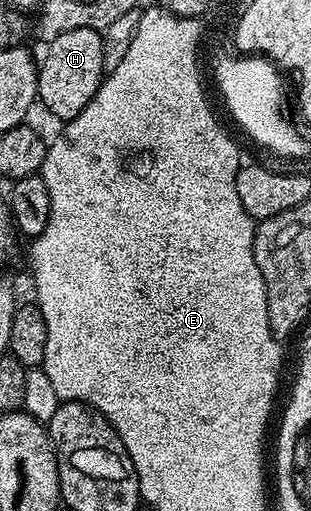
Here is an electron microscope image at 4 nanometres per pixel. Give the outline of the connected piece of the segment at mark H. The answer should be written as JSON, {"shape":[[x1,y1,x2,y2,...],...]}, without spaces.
{"shape":[[84,28,59,34,59,38,48,41,45,61,42,59,37,69,37,95,46,110,58,116,61,122,74,120,99,90,106,75,101,37,102,33]]}

